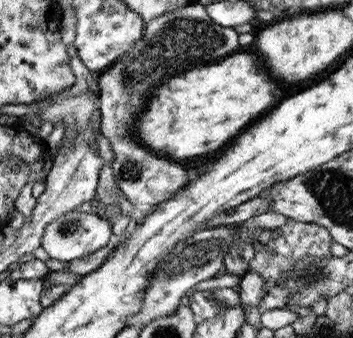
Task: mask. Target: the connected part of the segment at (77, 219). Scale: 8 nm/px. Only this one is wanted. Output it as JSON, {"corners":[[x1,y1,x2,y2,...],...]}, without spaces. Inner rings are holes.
{"corners":[[74,210,47,225,47,229,43,233,41,246,46,250,50,258,69,262,102,249,110,241,111,235,112,227,109,218,99,216,94,211,88,213]]}

